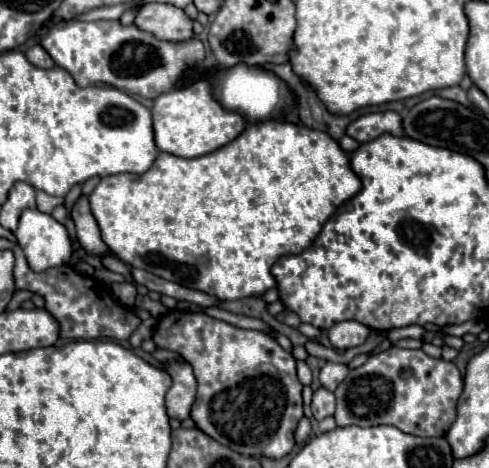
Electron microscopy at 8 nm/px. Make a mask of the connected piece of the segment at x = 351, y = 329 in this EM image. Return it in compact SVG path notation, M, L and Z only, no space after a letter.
M346 320L346 322L338 322L336 326L332 326L326 332L326 336L336 350L346 350L346 348L352 348L352 346L364 344L366 338L370 336L370 328L360 324L360 322Z

